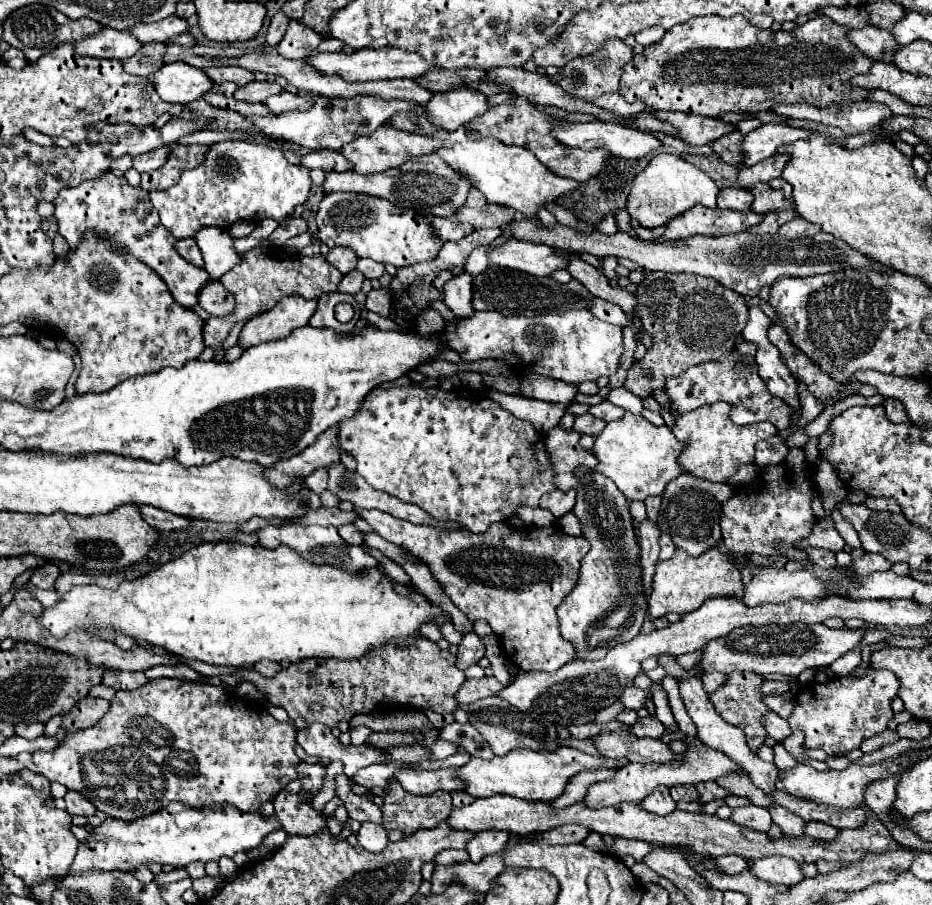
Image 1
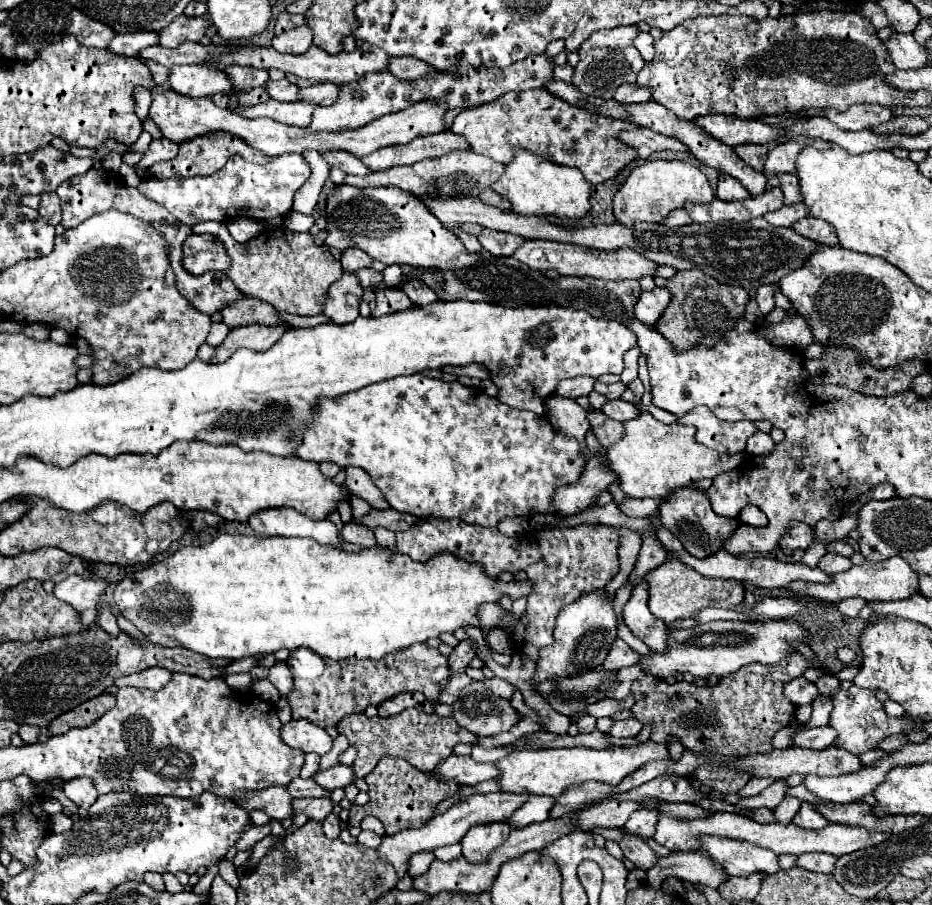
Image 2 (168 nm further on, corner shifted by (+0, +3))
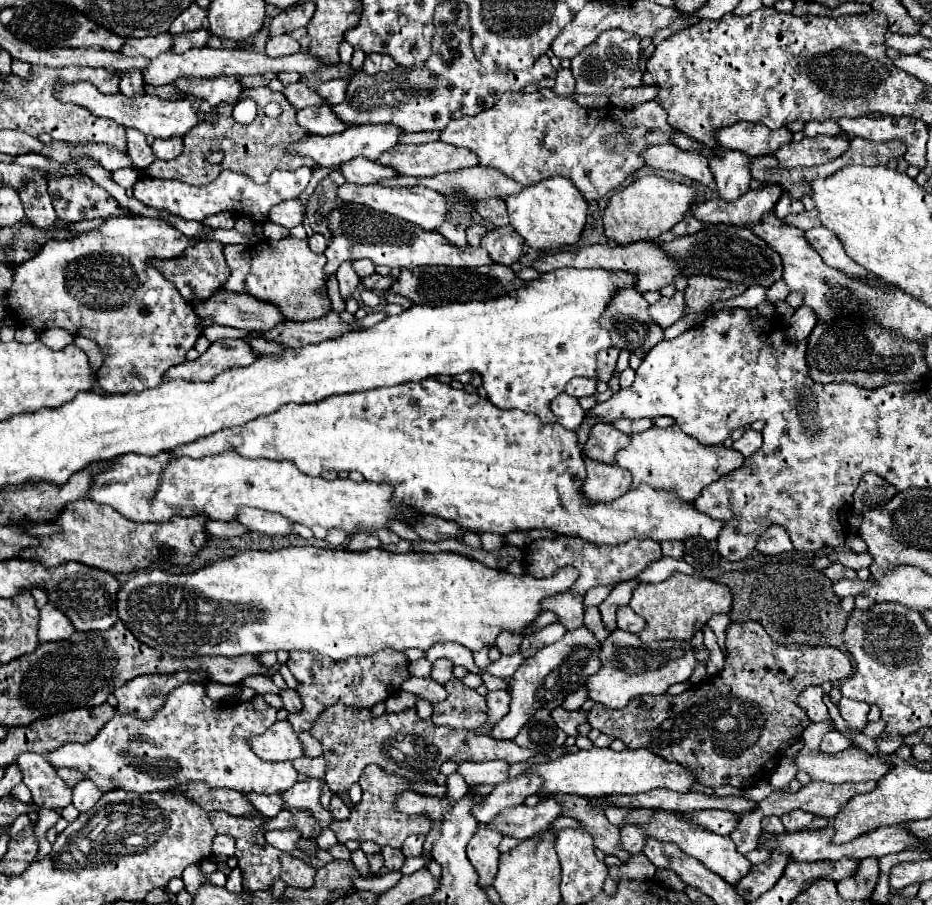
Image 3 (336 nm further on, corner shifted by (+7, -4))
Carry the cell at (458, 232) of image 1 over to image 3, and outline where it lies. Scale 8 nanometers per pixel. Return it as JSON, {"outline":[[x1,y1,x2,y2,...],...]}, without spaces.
{"outline":[[470,225,468,229,466,229,466,237,468,237,468,243,472,245,472,247,478,247,480,245,480,239,486,235,486,227,482,227,482,225]]}

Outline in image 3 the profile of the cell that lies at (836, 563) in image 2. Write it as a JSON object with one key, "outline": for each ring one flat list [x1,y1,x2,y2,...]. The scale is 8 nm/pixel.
{"outline":[[832,563,830,567,826,567,822,571,830,581,840,581,840,579,854,579,856,577,856,571,854,569,846,569,844,565,838,565,838,563]]}

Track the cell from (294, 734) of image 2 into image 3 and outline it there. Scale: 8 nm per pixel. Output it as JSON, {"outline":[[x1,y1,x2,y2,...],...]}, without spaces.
{"outline":[[276,721,264,735,254,737,254,753,266,761,292,761,304,757,304,745,288,721]]}

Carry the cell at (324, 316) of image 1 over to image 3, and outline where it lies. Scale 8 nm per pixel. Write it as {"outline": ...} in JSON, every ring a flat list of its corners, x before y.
{"outline":[[346,261,346,263,340,265,340,269,336,271,336,277,338,277,338,283,340,283,340,295,346,301,348,297,352,297,352,291,358,287,360,277,354,273,350,261]]}

